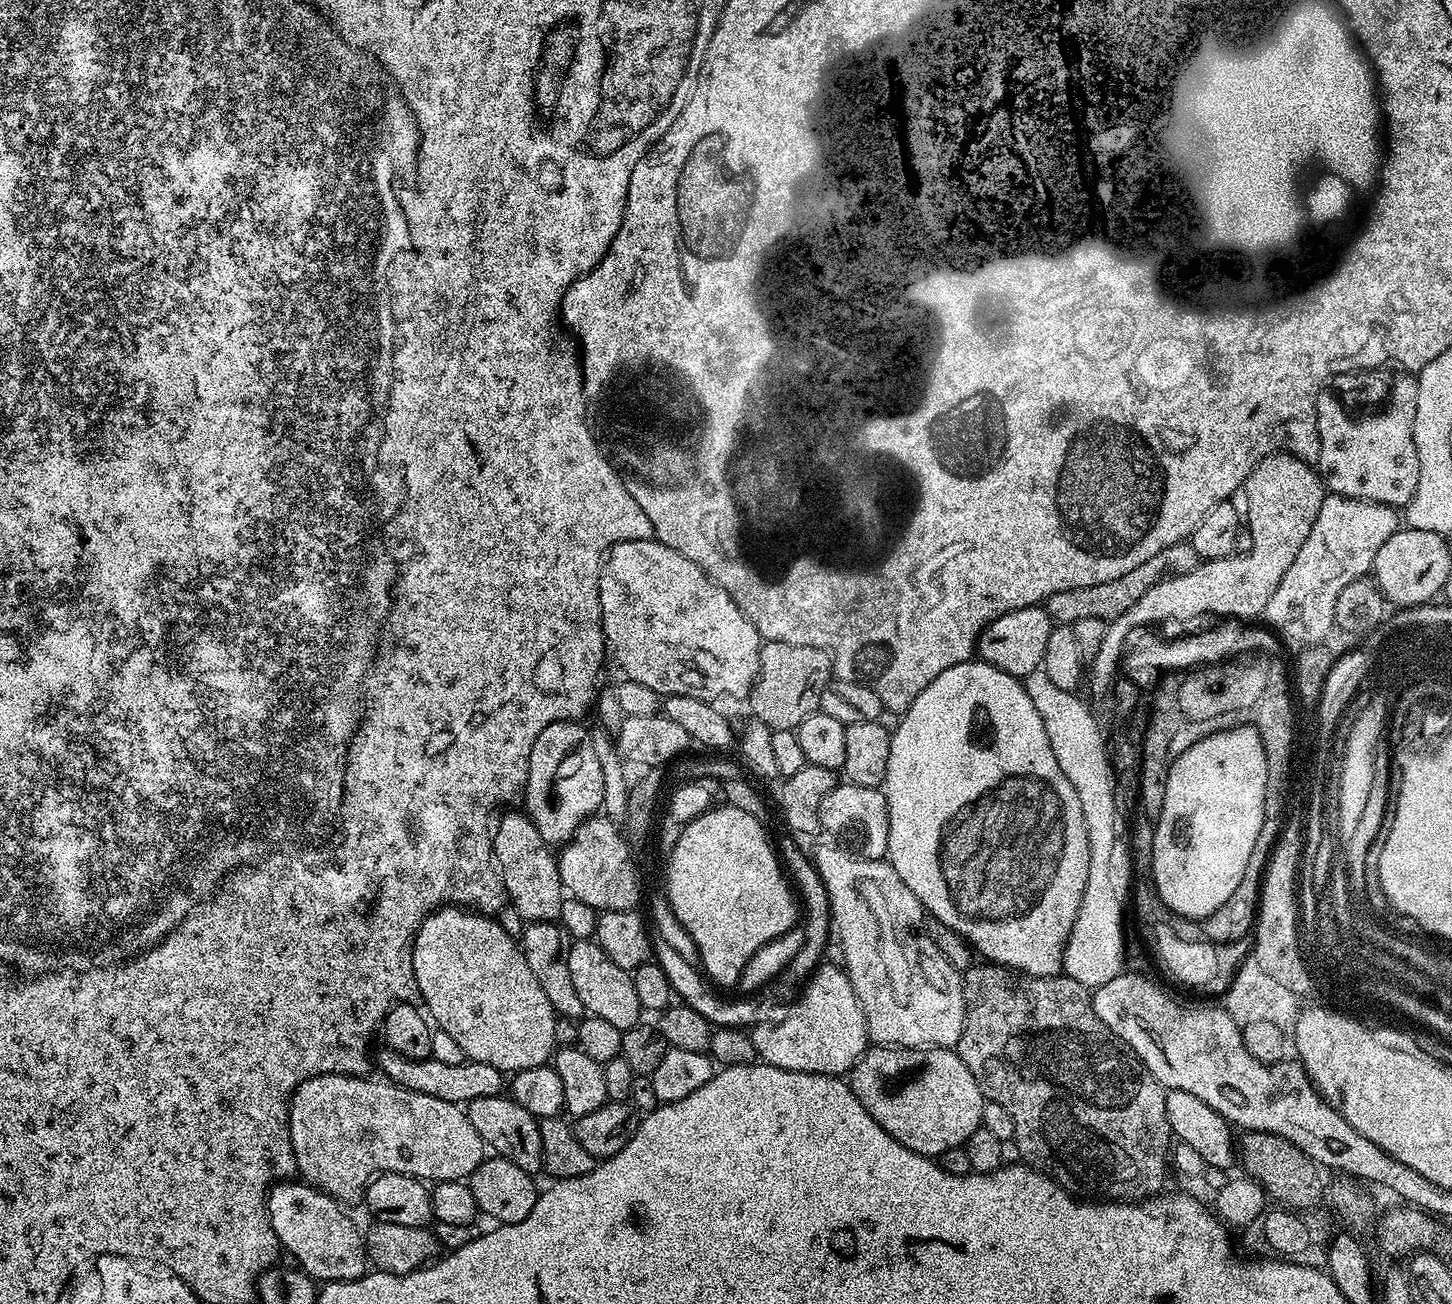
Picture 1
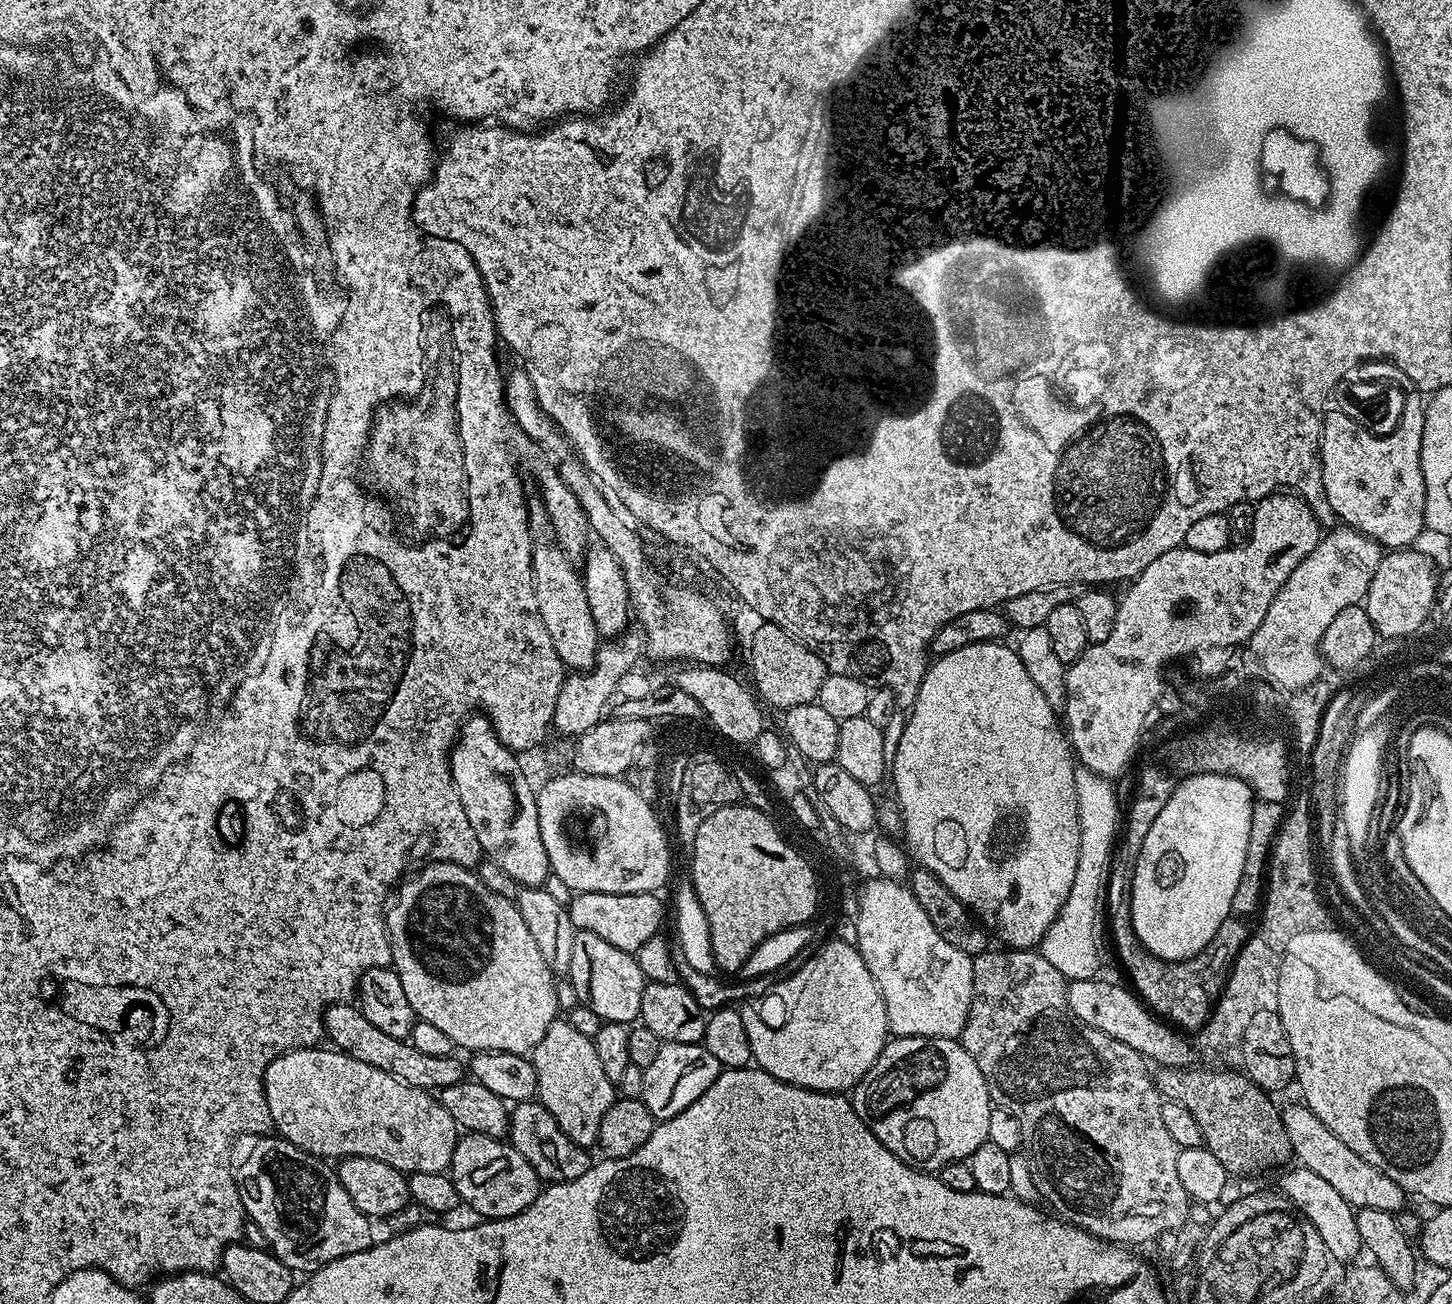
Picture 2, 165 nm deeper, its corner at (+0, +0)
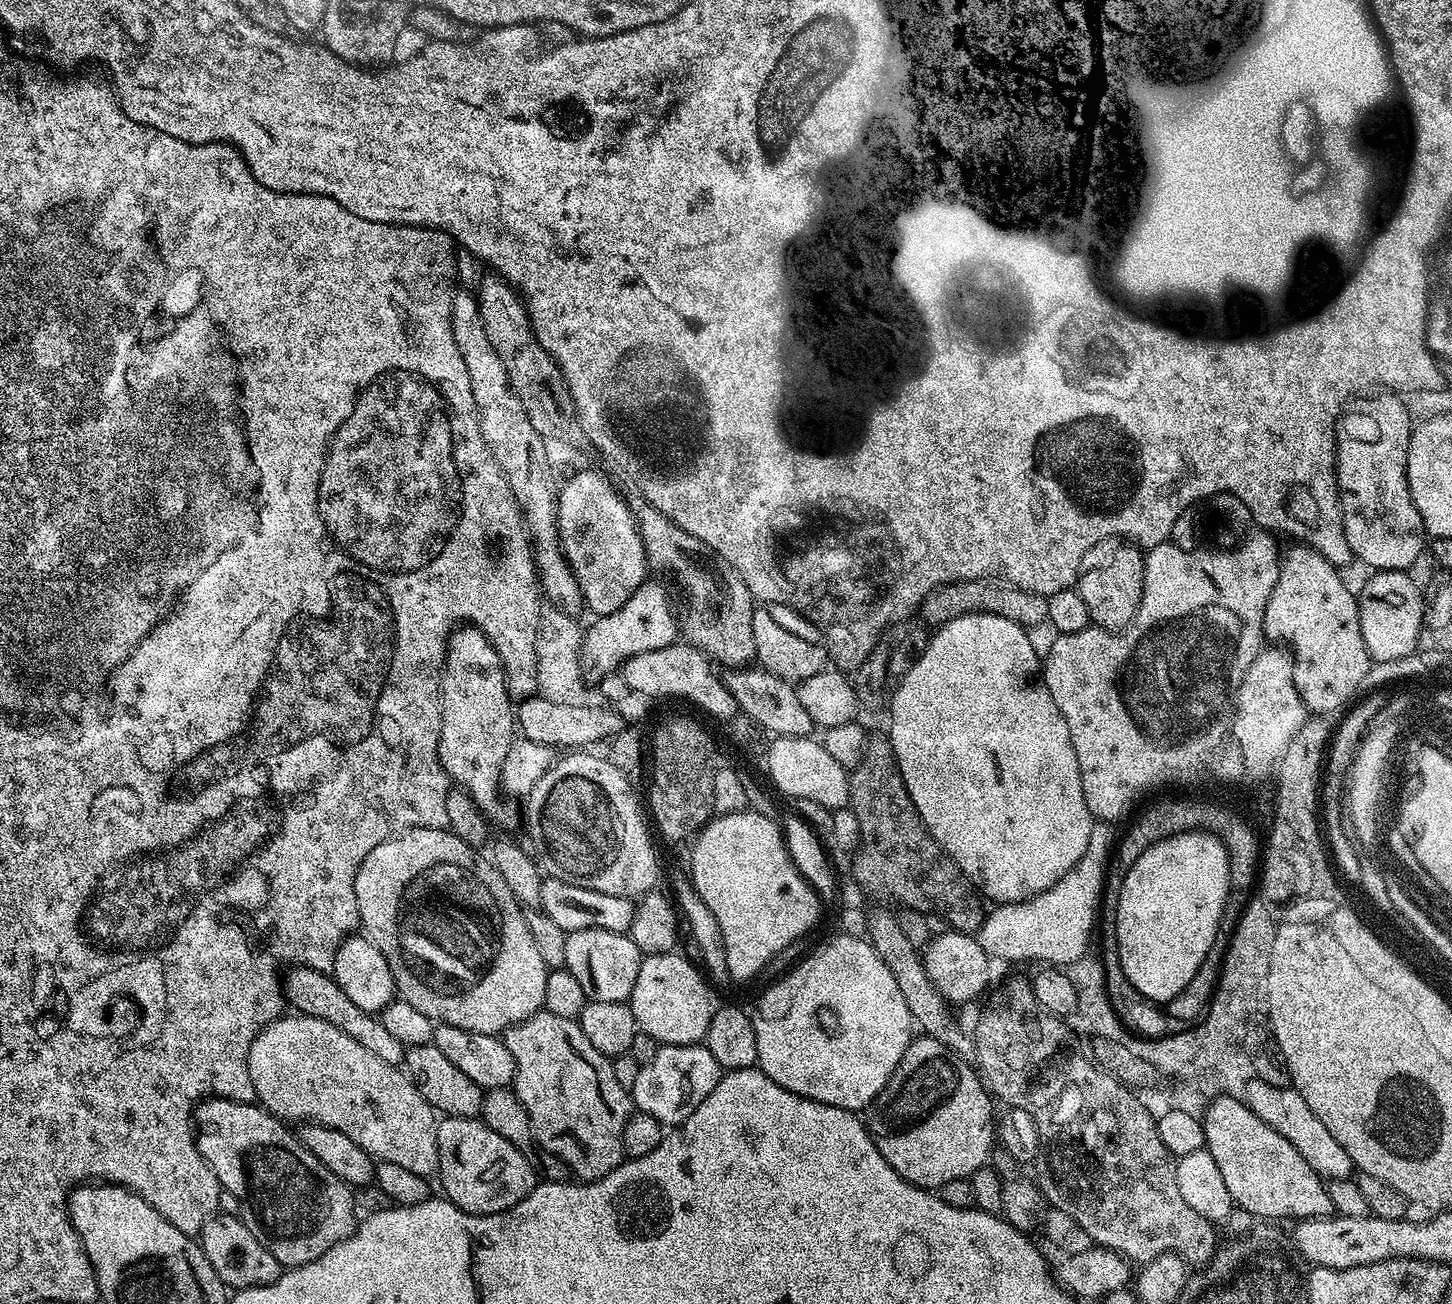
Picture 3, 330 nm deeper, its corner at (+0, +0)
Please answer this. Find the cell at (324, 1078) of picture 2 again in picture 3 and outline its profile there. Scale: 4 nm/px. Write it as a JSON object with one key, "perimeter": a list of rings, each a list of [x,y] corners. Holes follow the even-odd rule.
{"perimeter":[[[281,1015],[279,1020],[267,1024],[250,1046],[248,1069],[257,1101],[285,1122],[311,1122],[342,1130],[342,1134],[358,1142],[373,1160],[395,1162],[414,1174],[431,1177],[440,1166],[436,1141],[438,1116],[407,1075],[397,1065],[382,1062],[382,1058],[370,1054],[370,1050],[354,1042],[354,1038],[342,1034],[338,1026],[330,1026],[330,1022],[313,1016],[288,1015]]]}

